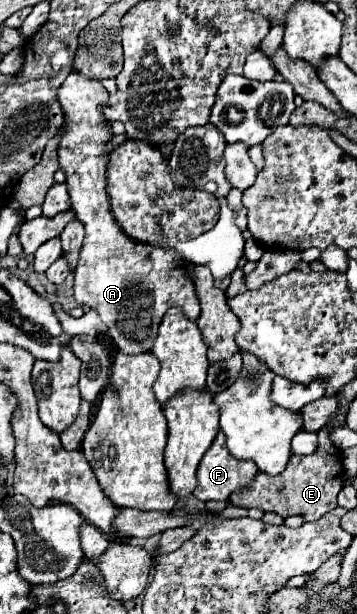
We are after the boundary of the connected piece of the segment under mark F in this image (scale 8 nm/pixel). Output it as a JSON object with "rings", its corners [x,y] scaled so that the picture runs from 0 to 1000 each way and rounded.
{"rings":[[[611,704],[594,726],[555,756],[555,792],[538,805],[566,818],[639,814],[661,795],[700,788],[717,769],[723,762],[706,749],[667,749],[644,739],[633,730],[633,710]]]}

